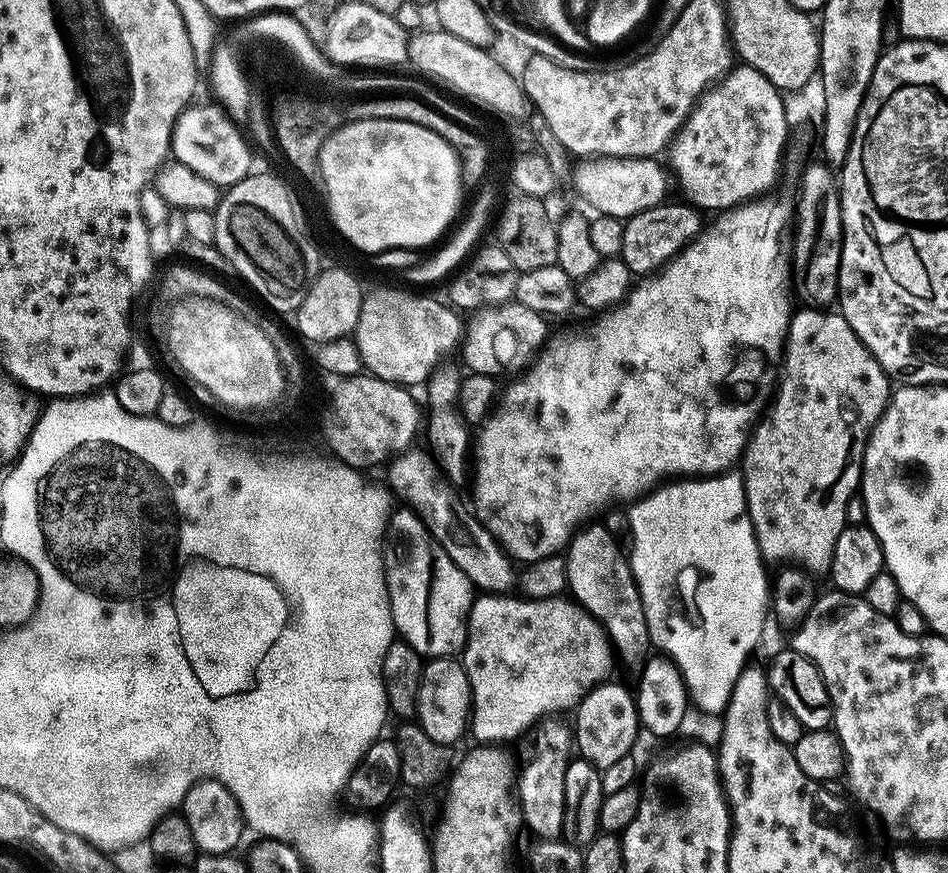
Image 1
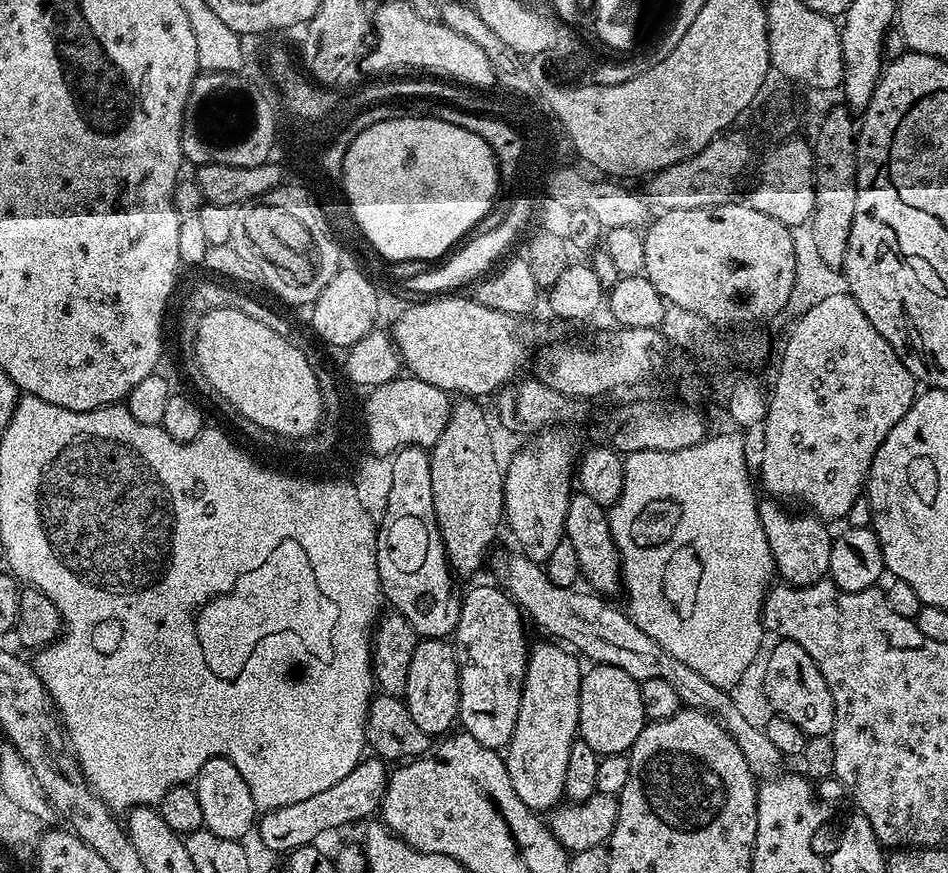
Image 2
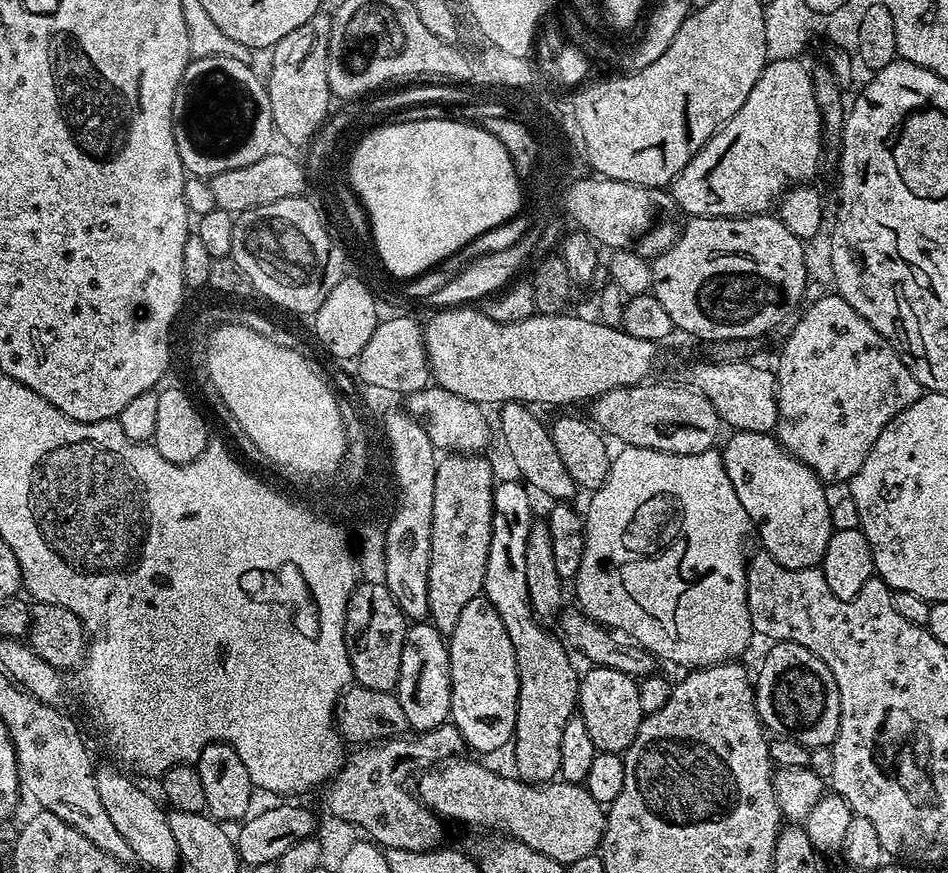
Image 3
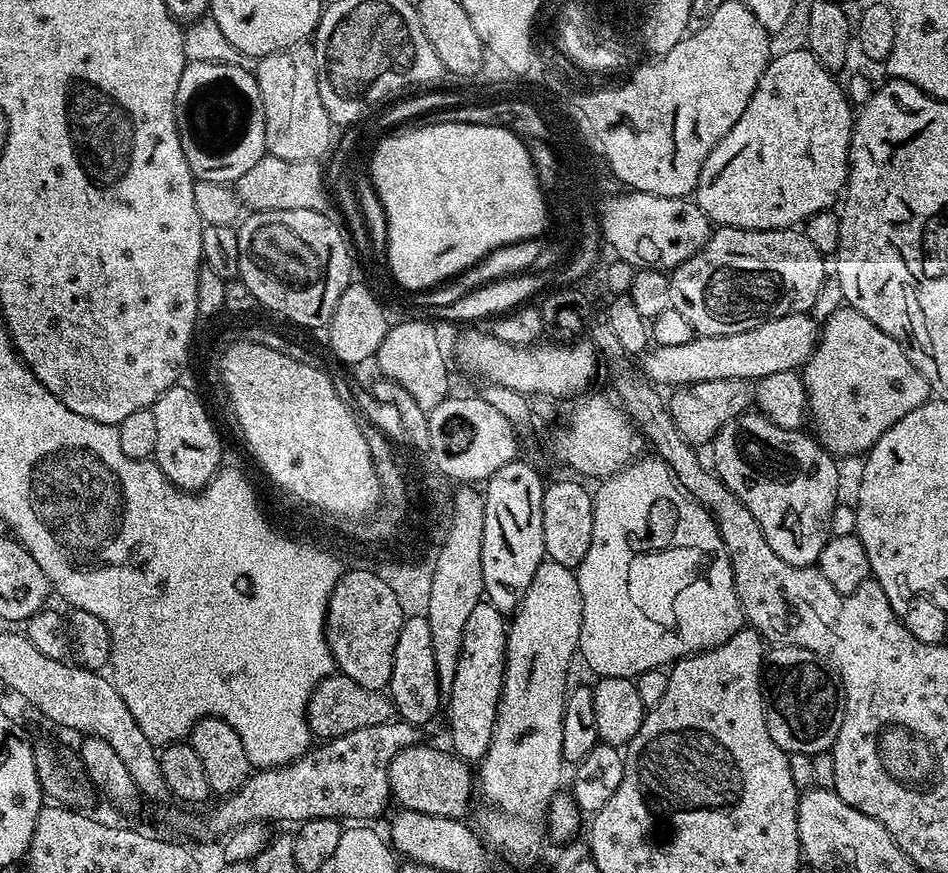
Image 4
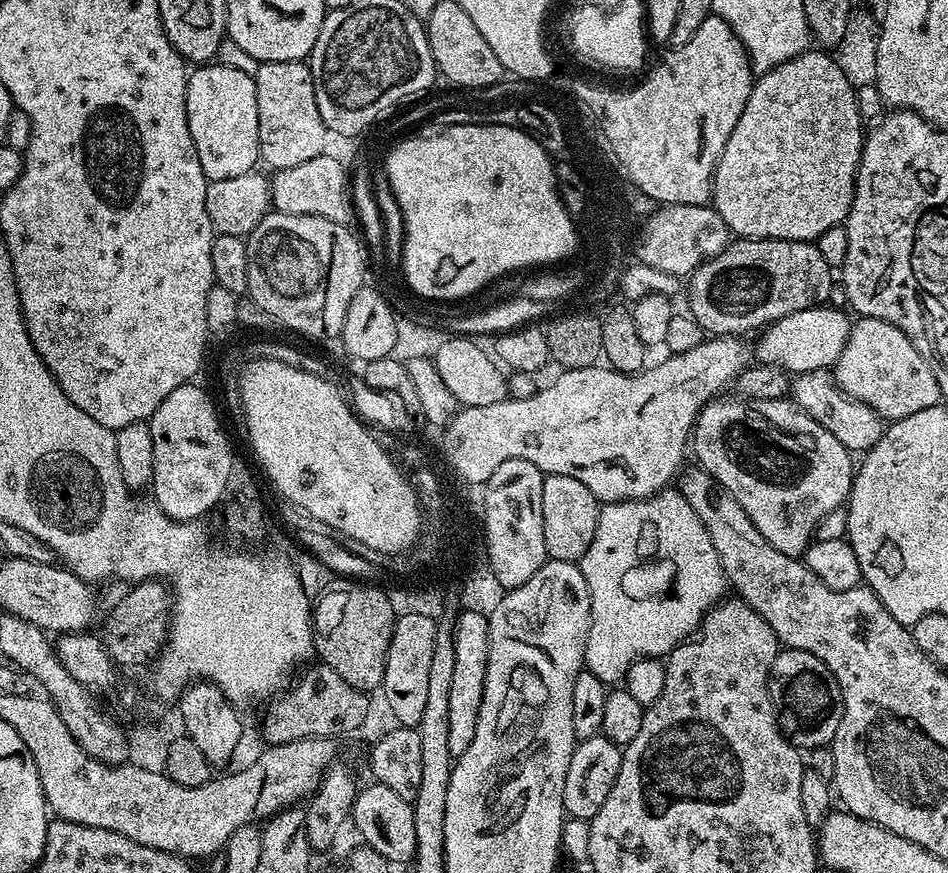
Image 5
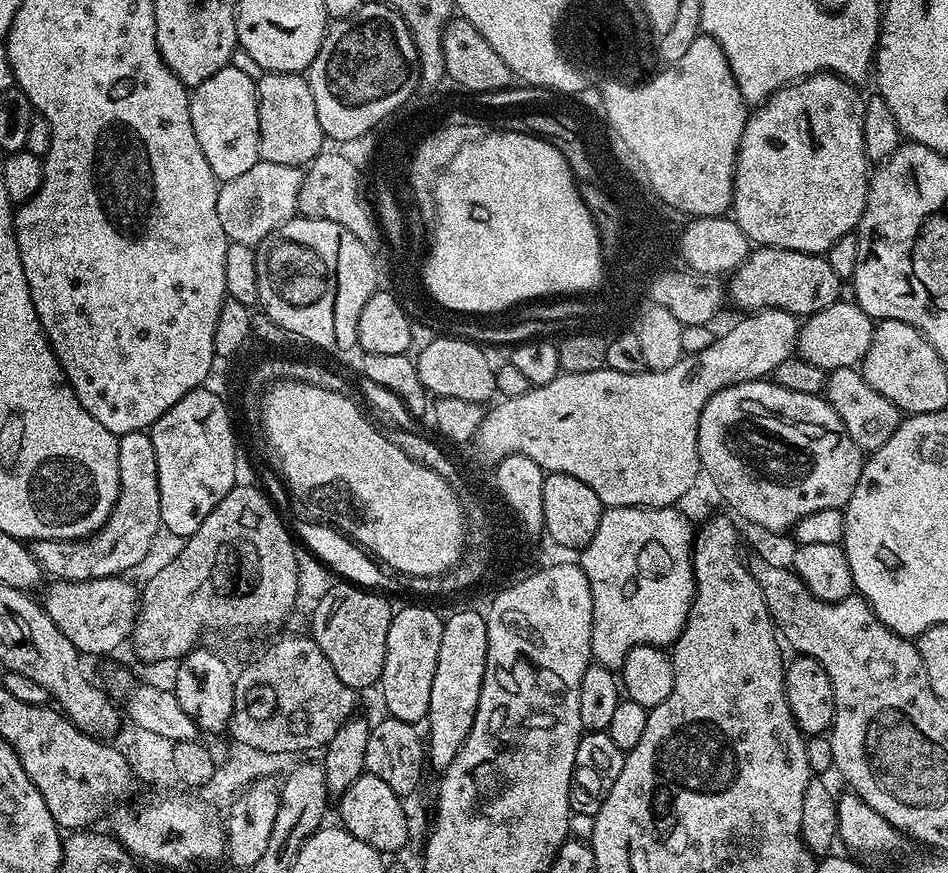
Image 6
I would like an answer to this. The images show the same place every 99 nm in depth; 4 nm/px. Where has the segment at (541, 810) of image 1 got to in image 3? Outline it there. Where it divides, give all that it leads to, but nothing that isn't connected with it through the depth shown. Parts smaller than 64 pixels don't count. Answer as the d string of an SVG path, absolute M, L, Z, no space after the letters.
M519 479L508 480L505 484L497 483L494 488L494 518L492 519L492 537L490 538L490 558L486 562L486 578L484 579L484 591L482 593L485 600L494 606L494 610L498 610L498 618L502 618L502 622L506 626L506 634L510 638L510 646L514 646L516 651L516 669L520 675L520 693L518 694L518 702L516 703L516 731L514 733L514 748L516 744L516 772L515 775L527 782L527 784L535 784L537 786L555 781L560 774L560 763L562 762L562 730L566 730L566 722L570 722L570 718L577 715L578 701L580 699L580 678L581 673L576 672L576 668L572 665L569 649L566 647L565 641L559 635L551 636L546 629L543 628L541 621L538 619L536 612L532 608L530 602L530 594L526 586L526 546L530 538L530 530L534 523L532 517L532 500L528 497L529 489L525 487Z

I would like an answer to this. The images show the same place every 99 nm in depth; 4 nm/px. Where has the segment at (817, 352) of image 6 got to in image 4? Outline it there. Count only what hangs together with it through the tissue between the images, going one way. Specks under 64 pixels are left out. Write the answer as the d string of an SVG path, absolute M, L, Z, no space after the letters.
M789 312L787 316L779 316L773 320L754 326L754 330L742 330L742 334L726 334L725 336L696 336L690 342L682 342L682 346L652 346L643 353L642 371L645 377L657 386L687 386L698 382L710 382L722 378L738 378L755 382L763 376L791 372L799 369L808 360L810 353L816 349L818 324L812 321L811 315L802 312Z

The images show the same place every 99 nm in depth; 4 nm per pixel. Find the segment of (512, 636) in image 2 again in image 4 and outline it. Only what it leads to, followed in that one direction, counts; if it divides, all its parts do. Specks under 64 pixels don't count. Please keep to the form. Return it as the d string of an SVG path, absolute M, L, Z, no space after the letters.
M481 602L478 606L474 606L470 619L466 621L466 630L462 634L462 658L458 658L458 674L454 674L452 694L446 700L448 732L452 735L450 748L461 760L479 762L488 752L496 725L500 695L504 692L504 662L507 659L508 630L505 613L497 610L493 604Z

